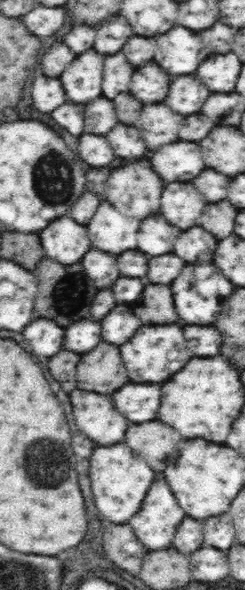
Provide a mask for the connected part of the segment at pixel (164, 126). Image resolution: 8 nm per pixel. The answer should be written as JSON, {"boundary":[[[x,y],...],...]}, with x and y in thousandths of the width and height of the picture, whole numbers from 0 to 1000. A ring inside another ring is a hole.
{"boundary":[[[588,178],[571,192],[571,215],[604,253],[637,256],[653,246],[727,239],[751,198],[678,178]]]}

